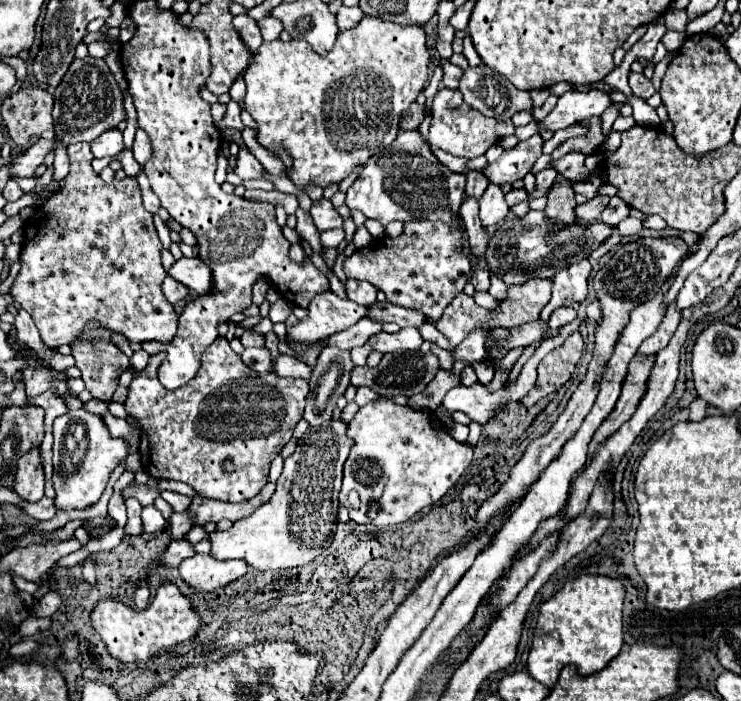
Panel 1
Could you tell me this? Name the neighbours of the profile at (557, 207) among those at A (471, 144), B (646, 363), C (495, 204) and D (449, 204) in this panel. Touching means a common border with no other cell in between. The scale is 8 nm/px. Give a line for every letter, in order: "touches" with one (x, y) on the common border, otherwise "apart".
A: apart
B: apart
C: apart
D: apart

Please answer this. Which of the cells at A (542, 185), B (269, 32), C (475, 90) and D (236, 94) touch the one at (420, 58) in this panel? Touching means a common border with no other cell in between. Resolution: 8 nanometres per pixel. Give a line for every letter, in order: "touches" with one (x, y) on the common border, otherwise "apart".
A: apart
B: touches (270, 41)
C: apart
D: touches (245, 91)

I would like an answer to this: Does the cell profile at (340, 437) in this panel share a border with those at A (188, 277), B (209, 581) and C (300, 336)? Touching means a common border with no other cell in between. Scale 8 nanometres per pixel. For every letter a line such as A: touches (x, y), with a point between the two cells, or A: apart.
A: apart
B: touches (230, 558)
C: apart

